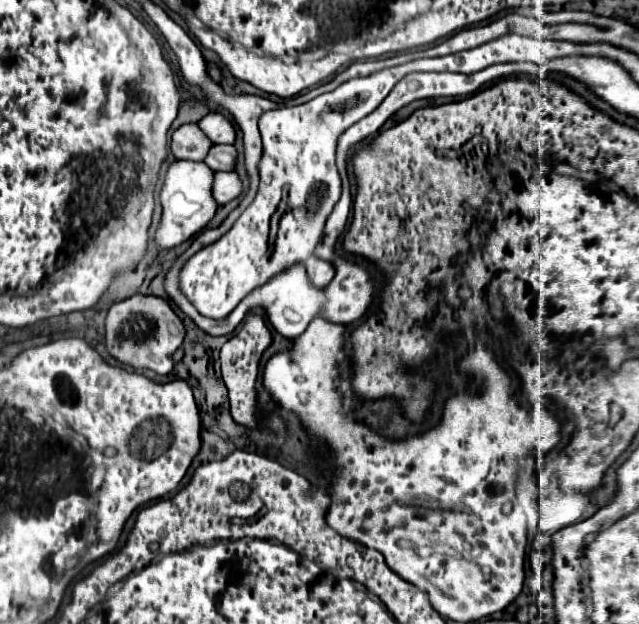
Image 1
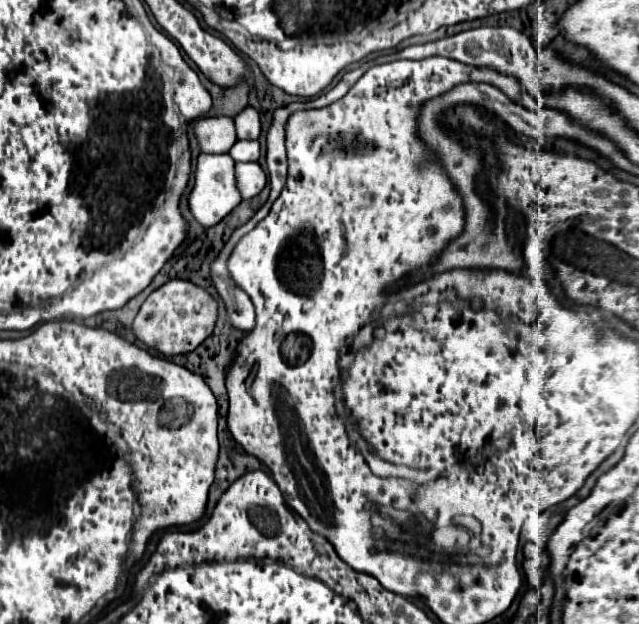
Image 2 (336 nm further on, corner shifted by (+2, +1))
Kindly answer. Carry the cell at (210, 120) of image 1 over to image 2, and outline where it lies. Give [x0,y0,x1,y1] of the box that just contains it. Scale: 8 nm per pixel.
[234,107,260,139]

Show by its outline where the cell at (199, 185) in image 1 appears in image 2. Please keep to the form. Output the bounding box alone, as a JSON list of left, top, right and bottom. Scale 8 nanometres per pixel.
[188,153,242,227]

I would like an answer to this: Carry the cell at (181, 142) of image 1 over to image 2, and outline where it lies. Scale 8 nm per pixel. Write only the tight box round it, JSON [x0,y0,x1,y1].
[194,117,236,153]

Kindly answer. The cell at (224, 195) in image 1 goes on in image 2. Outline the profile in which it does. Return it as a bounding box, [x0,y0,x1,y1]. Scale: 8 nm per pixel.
[236,163,266,199]

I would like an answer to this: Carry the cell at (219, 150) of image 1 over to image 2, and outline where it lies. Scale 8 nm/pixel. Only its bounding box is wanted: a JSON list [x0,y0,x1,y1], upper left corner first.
[228,141,260,161]

